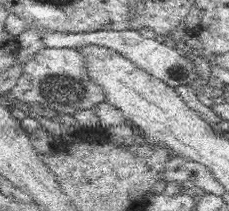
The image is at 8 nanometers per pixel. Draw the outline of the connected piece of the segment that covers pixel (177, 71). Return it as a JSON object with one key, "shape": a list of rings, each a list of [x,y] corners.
{"shape":[[[98,30],[75,34],[49,31],[47,34],[44,34],[43,42],[45,42],[45,47],[49,48],[62,48],[63,46],[75,48],[85,47],[85,45],[108,47],[135,62],[140,69],[161,79],[173,88],[180,87],[181,85],[193,86],[198,77],[197,71],[195,71],[193,66],[194,64],[188,55],[183,55],[155,39],[147,39],[147,37],[140,35],[138,30]]]}

